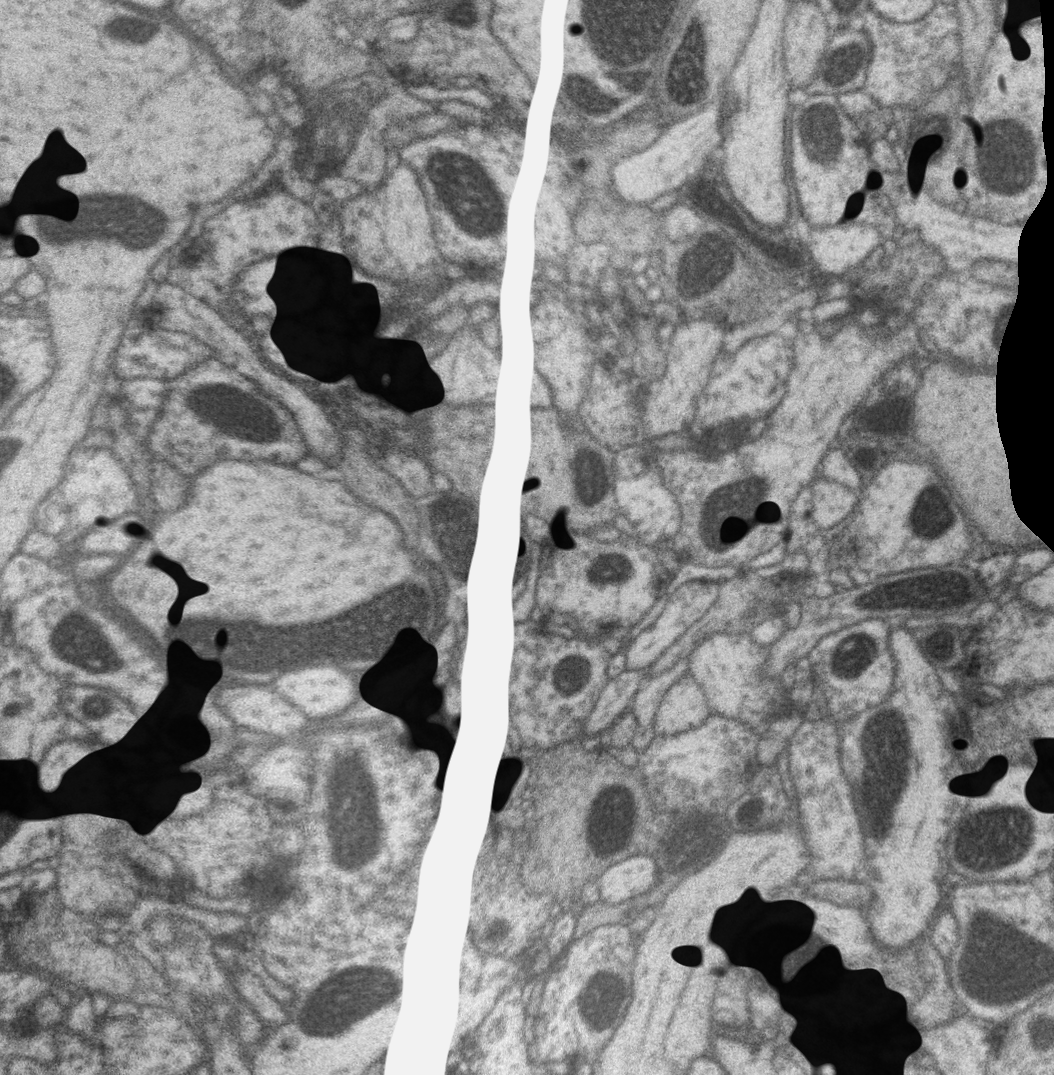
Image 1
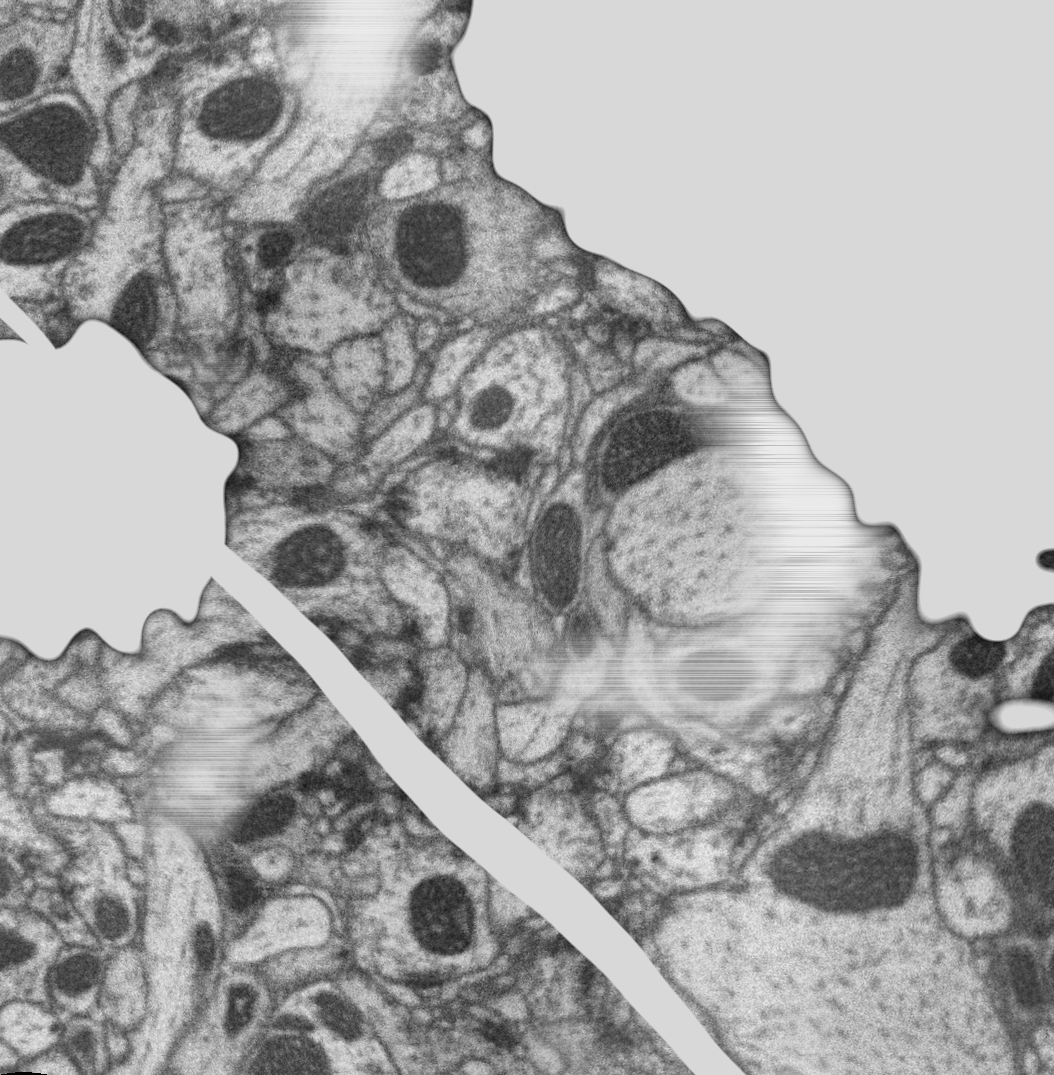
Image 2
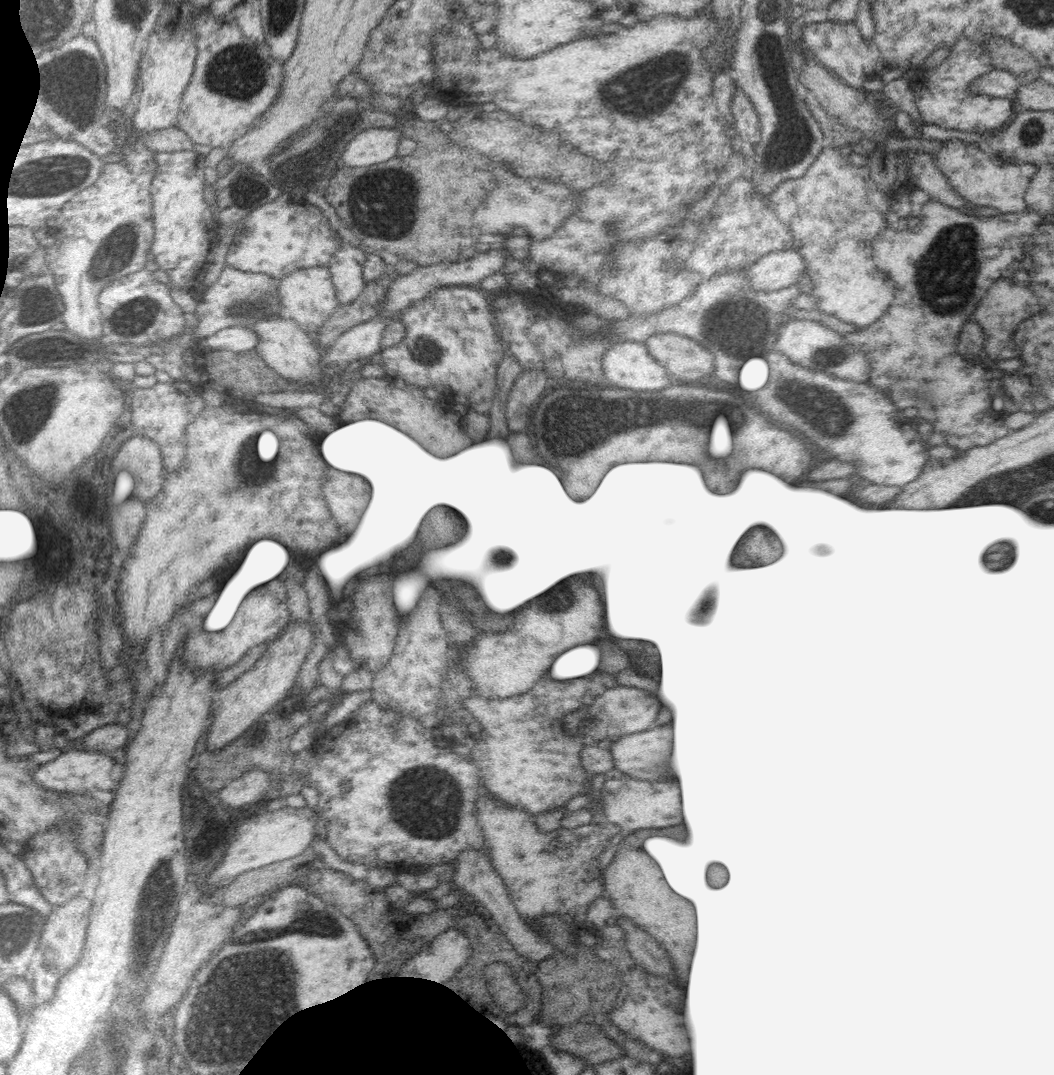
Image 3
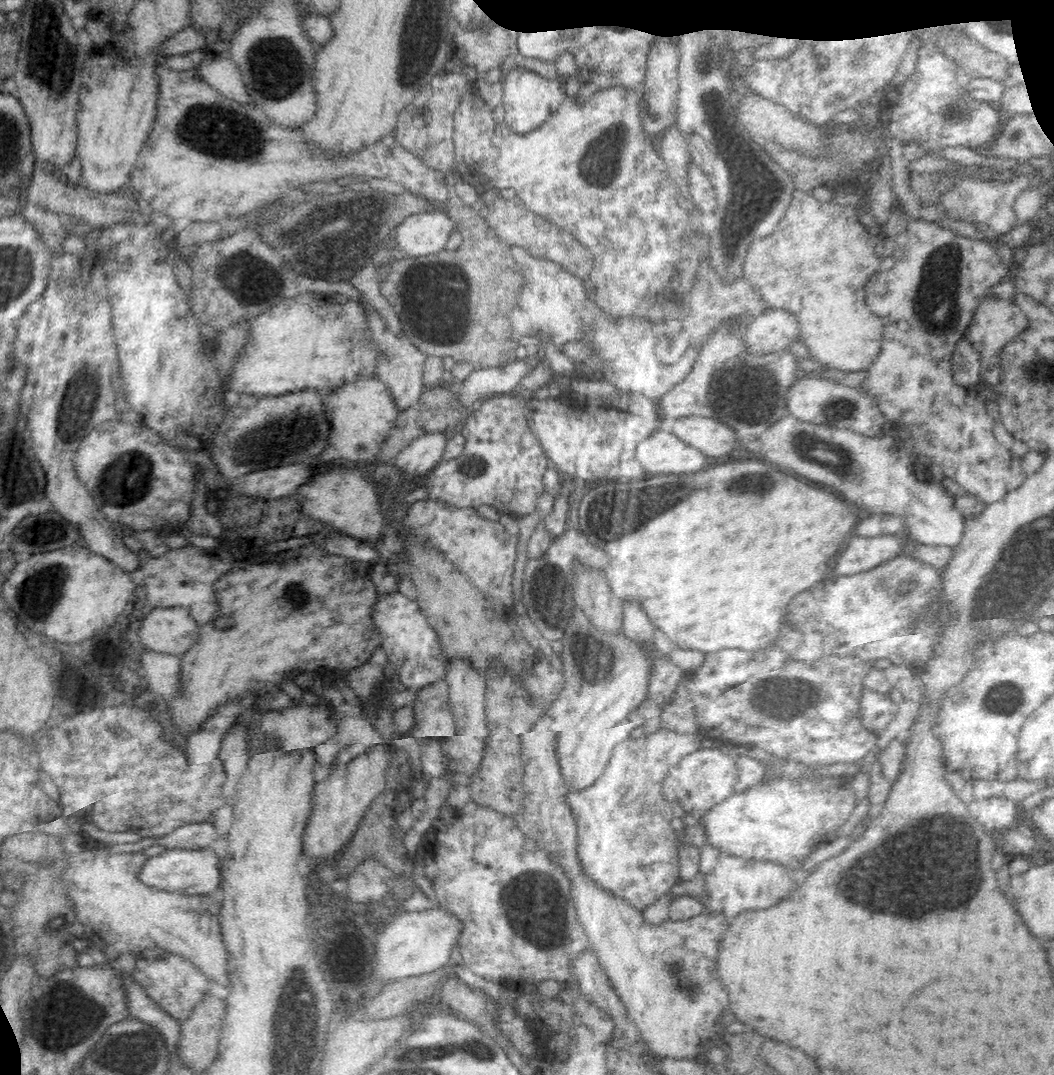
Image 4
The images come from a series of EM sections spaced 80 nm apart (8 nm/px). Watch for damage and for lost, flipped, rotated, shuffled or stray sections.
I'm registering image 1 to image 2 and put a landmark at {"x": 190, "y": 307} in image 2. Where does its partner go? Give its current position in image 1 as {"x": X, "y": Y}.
{"x": 833, "y": 757}

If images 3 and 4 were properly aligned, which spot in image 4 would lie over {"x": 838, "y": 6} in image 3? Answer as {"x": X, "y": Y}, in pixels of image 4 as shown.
{"x": 782, "y": 47}

